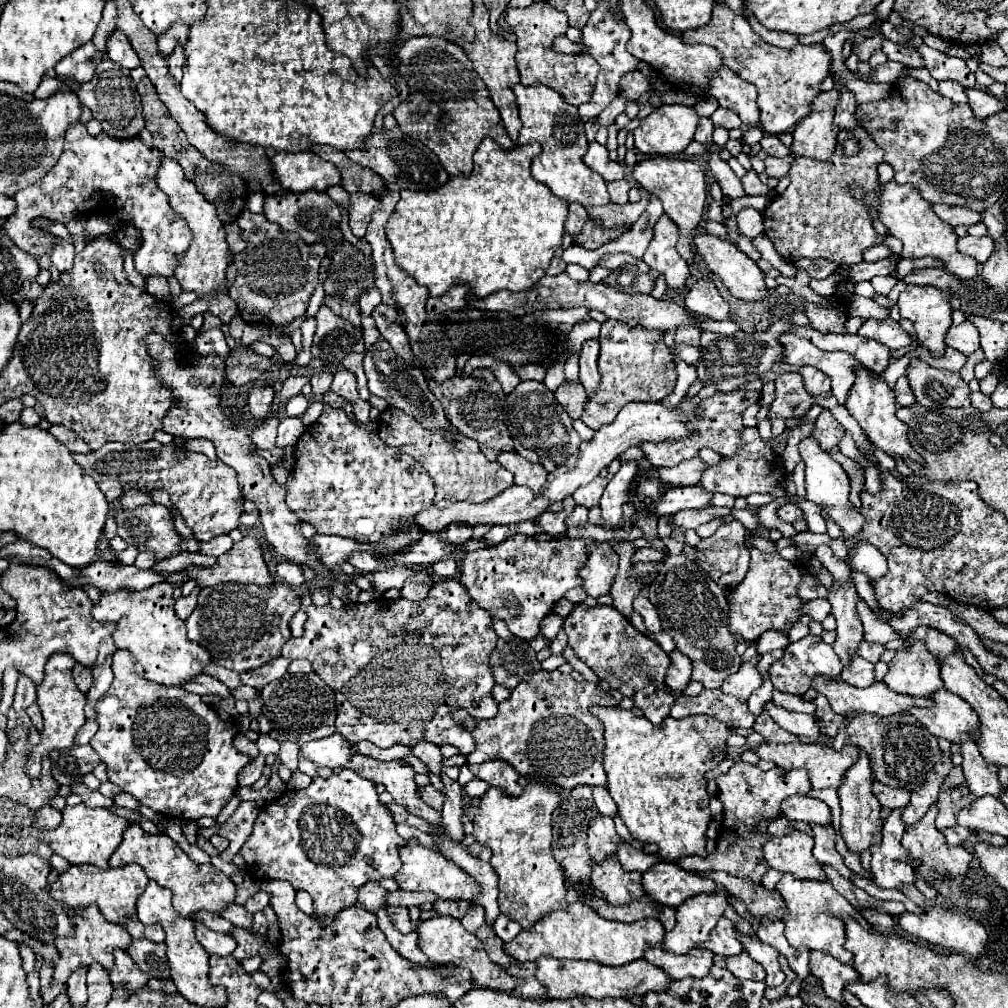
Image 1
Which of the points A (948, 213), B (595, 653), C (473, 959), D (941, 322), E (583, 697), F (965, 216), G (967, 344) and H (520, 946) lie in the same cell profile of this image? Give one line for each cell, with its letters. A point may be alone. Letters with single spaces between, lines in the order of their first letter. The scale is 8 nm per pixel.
A F
B
C
D
E
G
H

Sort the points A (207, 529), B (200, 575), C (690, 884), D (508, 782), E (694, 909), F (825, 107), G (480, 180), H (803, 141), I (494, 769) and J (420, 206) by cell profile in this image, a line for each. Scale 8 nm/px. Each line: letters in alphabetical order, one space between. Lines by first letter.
A
B
C
D I
E
F H
G J

